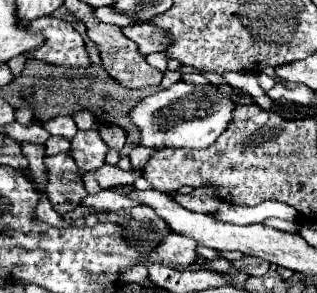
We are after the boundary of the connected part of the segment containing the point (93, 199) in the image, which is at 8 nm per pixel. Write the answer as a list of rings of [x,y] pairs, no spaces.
[[[100,190],[98,194],[88,194],[84,200],[82,200],[84,206],[88,208],[94,208],[94,210],[122,210],[122,208],[130,208],[130,206],[136,206],[134,200],[130,200],[128,196],[122,196],[118,194],[116,190]]]

